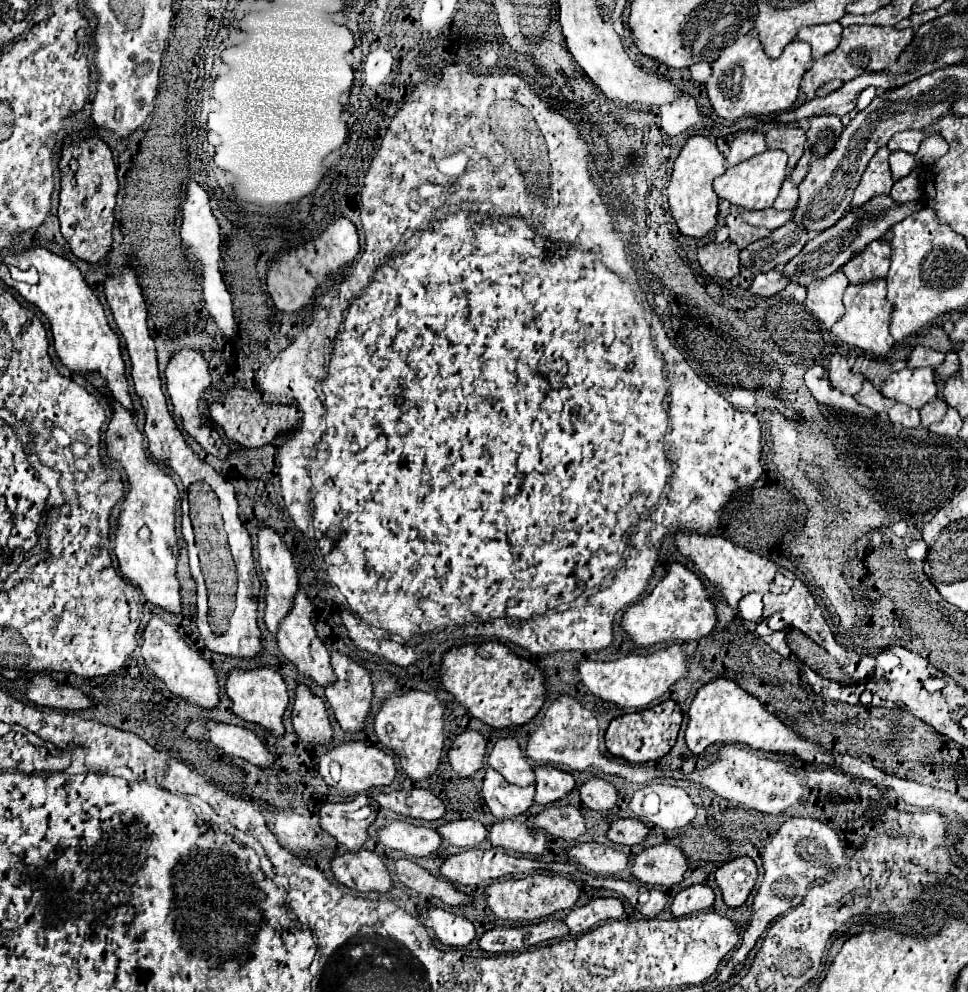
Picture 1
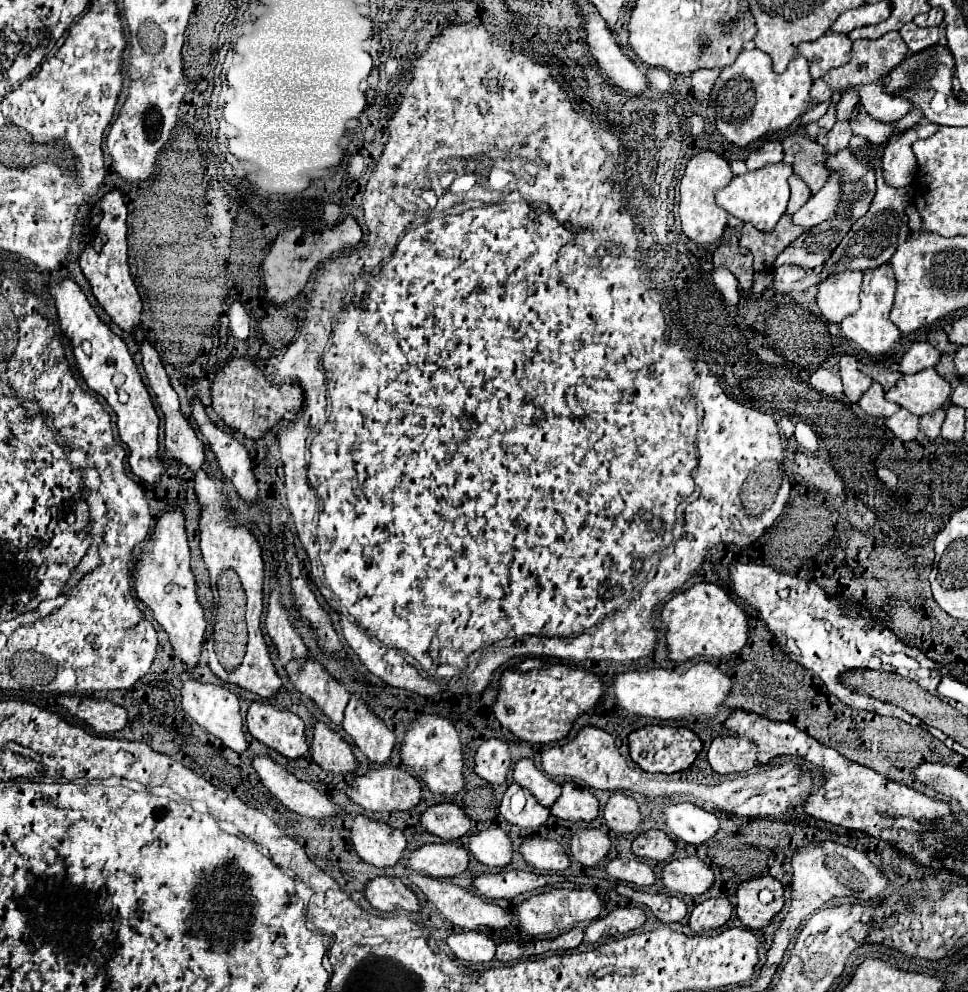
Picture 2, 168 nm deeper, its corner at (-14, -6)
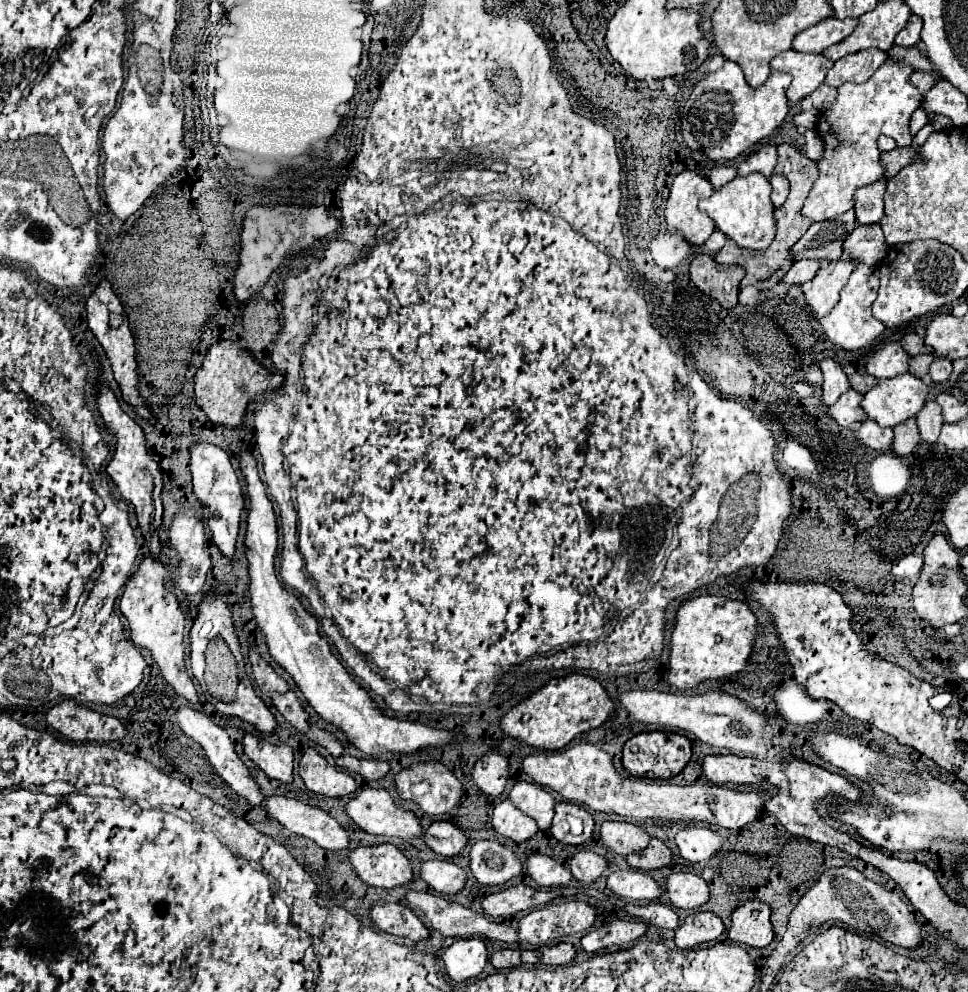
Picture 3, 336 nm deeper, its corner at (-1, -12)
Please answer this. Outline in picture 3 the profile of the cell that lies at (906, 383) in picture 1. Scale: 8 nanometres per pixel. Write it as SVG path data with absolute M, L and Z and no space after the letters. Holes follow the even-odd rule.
M910 372L898 374L888 380L880 380L872 390L864 394L862 408L866 416L884 426L896 426L906 418L918 414L926 402L928 386Z

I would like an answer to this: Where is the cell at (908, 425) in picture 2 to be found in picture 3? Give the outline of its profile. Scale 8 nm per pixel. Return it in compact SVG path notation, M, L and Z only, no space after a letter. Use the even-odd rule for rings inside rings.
M864 420L860 428L854 432L858 444L872 448L872 450L890 450L890 440L894 436L892 428L880 428L874 420Z

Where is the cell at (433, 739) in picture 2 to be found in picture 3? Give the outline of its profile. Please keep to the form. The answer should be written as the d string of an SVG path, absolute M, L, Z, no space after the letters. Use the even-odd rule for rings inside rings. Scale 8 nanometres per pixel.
M440 762L416 764L408 770L402 770L396 776L396 790L402 800L418 804L420 810L430 816L442 816L450 812L464 794L458 778Z

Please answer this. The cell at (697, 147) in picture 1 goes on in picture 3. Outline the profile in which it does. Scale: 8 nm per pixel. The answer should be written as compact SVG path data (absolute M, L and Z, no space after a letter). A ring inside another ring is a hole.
M692 170L676 176L666 202L668 230L680 232L692 246L702 246L716 228L706 212L698 208L698 202L702 198L710 198L712 192L714 188L710 182Z

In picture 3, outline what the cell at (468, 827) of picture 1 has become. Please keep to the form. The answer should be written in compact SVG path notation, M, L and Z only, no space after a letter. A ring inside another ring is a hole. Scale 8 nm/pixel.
M480 840L470 850L472 876L482 886L502 886L522 872L518 856L494 840Z

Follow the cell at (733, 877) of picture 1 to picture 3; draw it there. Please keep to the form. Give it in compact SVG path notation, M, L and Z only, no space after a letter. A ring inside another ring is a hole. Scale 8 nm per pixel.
M750 900L744 906L736 908L732 914L732 928L728 930L728 938L736 944L766 948L774 940L768 904Z

